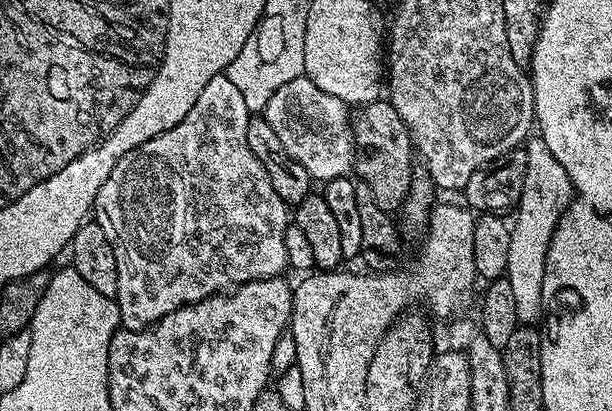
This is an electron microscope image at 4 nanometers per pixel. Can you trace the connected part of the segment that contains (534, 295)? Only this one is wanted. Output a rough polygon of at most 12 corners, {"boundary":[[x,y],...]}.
{"boundary":[[530,136],[504,276],[518,322],[542,320],[543,271],[575,190]]}

